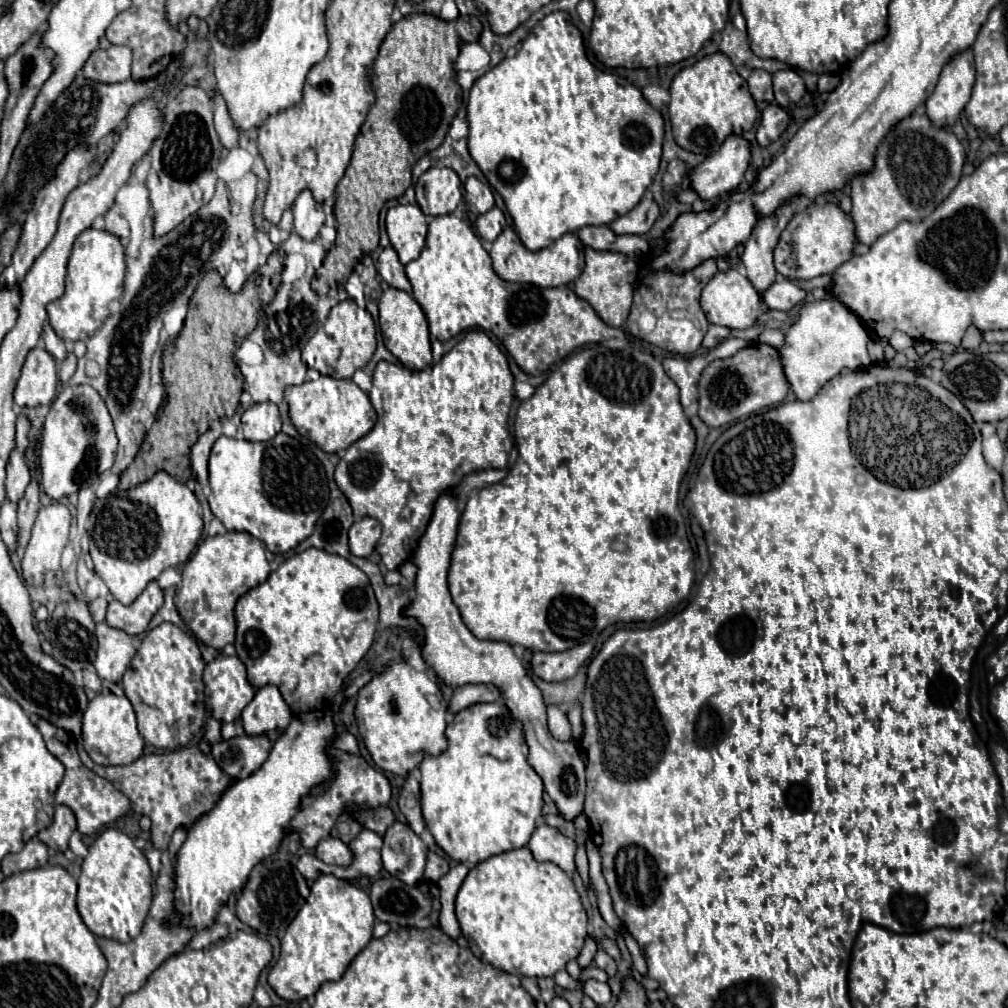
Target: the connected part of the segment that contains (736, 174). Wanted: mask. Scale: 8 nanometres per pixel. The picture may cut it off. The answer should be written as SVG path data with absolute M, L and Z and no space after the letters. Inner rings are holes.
M730 135L714 155L692 169L692 189L706 201L724 197L744 181L750 159L750 143L744 137Z

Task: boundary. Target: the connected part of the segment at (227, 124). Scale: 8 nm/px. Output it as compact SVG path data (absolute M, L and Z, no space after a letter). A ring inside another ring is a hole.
M216 93L212 101L214 101L214 127L216 127L216 133L220 137L220 143L226 149L238 147L238 131L234 129L230 117L228 117L228 109L226 109L222 95Z

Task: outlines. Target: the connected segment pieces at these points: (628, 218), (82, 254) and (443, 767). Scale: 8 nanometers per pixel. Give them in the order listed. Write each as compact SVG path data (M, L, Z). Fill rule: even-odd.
M648 195L628 215L622 215L610 227L618 235L646 235L654 221L658 219L658 215L660 215L658 203Z
M92 227L80 233L68 259L66 293L46 307L50 325L56 335L64 341L86 341L88 335L106 321L108 303L120 297L118 283L124 281L124 271L124 247L120 245L120 239L116 239L116 235L108 231L96 231Z
M476 703L458 711L446 727L448 749L438 757L426 757L420 763L422 815L436 843L454 861L480 863L504 851L520 849L532 837L536 821L542 815L542 779L528 763L528 745L522 723L512 717L504 703Z

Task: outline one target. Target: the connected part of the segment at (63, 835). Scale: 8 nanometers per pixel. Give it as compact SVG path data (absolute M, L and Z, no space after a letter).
M56 805L54 811L54 821L50 827L38 833L38 839L48 845L54 851L66 851L68 849L68 839L76 831L76 819L74 813L66 805Z

